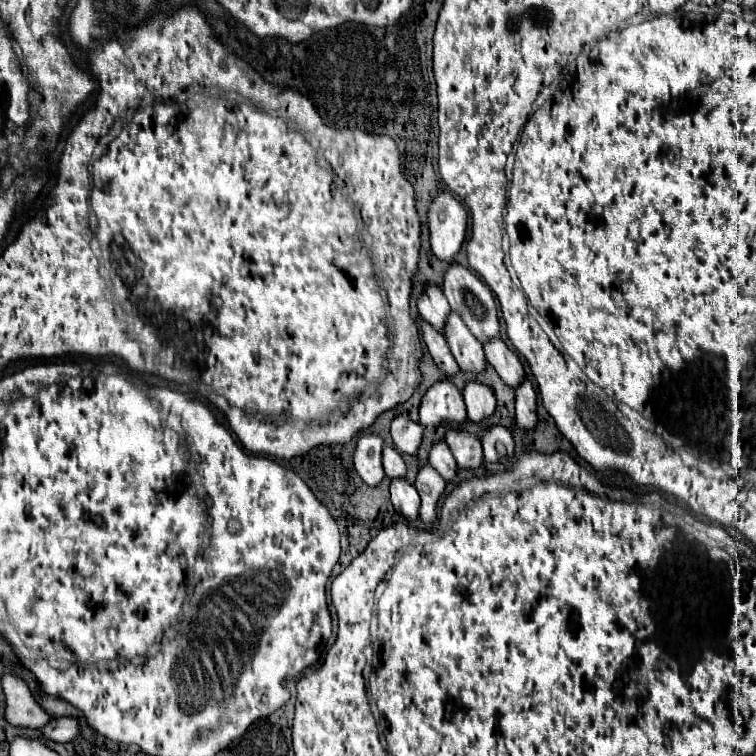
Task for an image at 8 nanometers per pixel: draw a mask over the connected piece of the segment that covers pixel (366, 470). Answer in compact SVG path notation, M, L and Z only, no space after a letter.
M365 434L359 438L357 448L355 448L355 470L363 478L367 486L377 486L383 478L383 462L381 462L381 450L383 450L383 438Z

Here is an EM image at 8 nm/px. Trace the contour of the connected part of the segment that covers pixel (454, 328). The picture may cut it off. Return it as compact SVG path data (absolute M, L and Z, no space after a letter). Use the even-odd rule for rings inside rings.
M451 312L449 320L447 320L445 338L447 338L447 344L463 372L467 372L467 374L483 374L485 372L487 360L485 360L483 346L479 340L475 340L475 336L467 330L463 320L455 312Z

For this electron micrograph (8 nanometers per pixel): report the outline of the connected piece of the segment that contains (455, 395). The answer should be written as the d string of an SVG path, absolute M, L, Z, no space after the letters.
M447 380L433 384L419 406L421 426L437 428L443 422L463 424L467 420L467 410L461 392Z

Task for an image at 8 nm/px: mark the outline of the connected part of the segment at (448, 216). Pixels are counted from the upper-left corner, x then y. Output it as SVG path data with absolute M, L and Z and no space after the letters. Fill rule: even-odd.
M447 190L441 192L429 208L429 232L433 254L443 262L453 264L465 242L467 210Z

